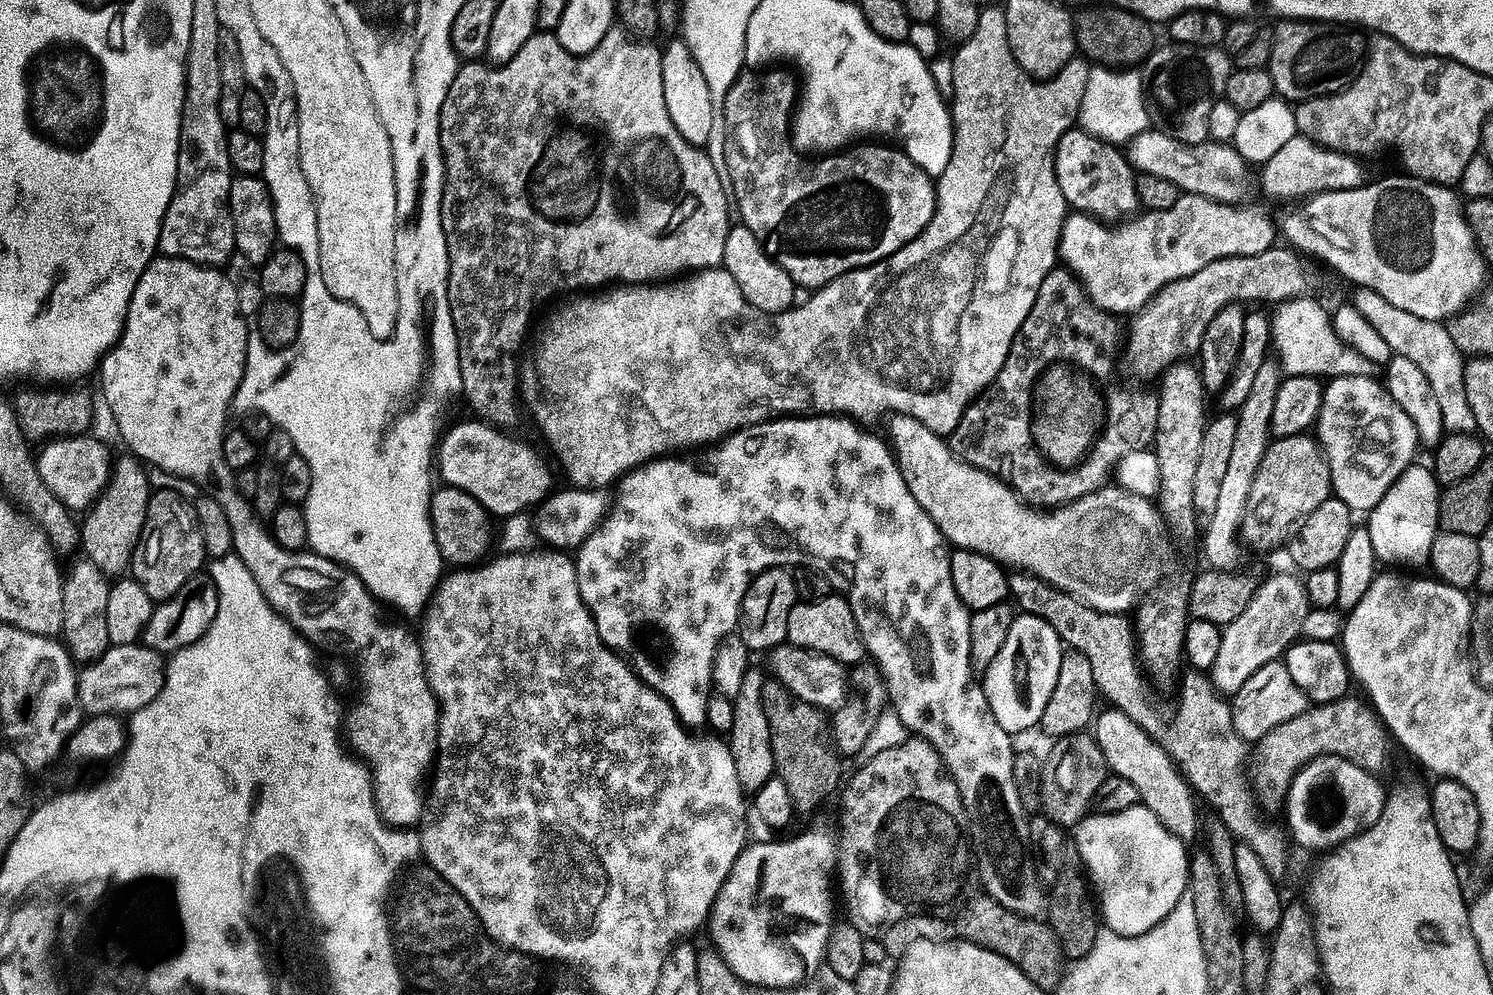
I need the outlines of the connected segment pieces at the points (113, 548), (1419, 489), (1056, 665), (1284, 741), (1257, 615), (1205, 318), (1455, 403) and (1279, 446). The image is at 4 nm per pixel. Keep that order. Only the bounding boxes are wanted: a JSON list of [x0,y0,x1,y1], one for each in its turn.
[[81,457,152,578],[1366,465,1442,569],[982,614,1066,734],[1248,696,1390,817],[1210,574,1311,696],[1122,246,1328,380],[1352,287,1477,434],[1240,435,1333,552]]

